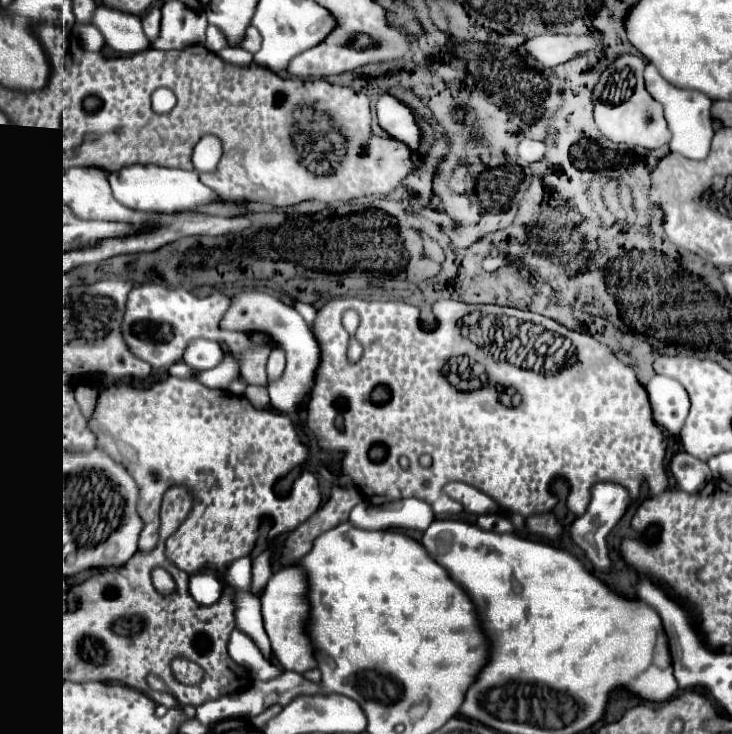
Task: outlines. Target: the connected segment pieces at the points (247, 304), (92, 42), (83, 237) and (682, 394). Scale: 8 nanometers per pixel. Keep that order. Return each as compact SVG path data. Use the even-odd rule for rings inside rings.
M261 288L241 290L231 296L231 304L229 304L227 312L223 314L219 328L227 328L233 332L247 332L247 334L263 332L275 342L275 346L287 348L287 368L277 382L269 384L269 396L271 396L271 406L275 410L295 412L297 406L305 400L305 396L311 392L315 368L319 364L317 340L315 340L313 332L309 330L307 322L301 318L301 314L293 306L281 302L277 296L273 296Z
M75 24L73 26L73 32L77 32L83 40L83 48L85 50L101 50L105 40L103 40L103 34L93 26L93 24Z
M63 206L63 250L69 248L81 248L89 242L97 242L101 238L111 236L125 236L131 234L133 228L117 222L99 222L99 220L81 220L75 218L73 212Z
M653 376L647 384L647 394L653 410L653 420L663 430L677 436L689 414L689 396L685 388L673 378Z

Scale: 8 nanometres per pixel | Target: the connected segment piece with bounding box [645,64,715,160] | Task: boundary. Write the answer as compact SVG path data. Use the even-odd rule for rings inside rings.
M647 64L647 68L645 68L645 88L665 108L665 120L667 120L669 130L673 134L671 144L669 144L671 150L681 156L687 156L691 160L703 160L709 154L709 144L711 144L711 138L715 132L713 118L711 118L711 104L713 102L703 92L675 88L673 84L669 84L665 78L659 76L659 72L653 64Z

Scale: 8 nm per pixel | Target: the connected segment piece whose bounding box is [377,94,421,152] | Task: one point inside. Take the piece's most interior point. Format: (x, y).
(396, 118)

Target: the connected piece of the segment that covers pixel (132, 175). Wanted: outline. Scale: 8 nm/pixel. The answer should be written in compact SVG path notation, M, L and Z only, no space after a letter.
M131 164L127 168L121 168L117 174L113 172L109 176L111 190L117 202L131 210L139 210L139 206L145 206L143 212L181 212L181 210L195 210L201 206L217 204L221 202L211 188L207 188L195 170L179 170L179 168L167 168L163 166L151 166L151 164Z

